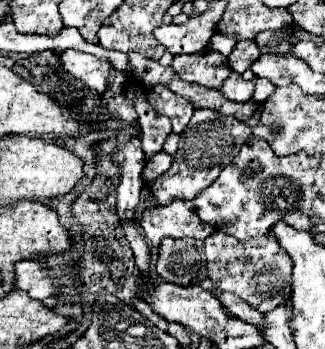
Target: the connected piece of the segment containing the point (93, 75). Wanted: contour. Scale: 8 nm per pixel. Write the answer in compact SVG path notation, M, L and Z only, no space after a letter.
M66 50L60 56L60 66L70 76L82 80L90 90L102 94L108 86L108 70L110 64L106 60L100 60L92 54L82 54L78 50Z

